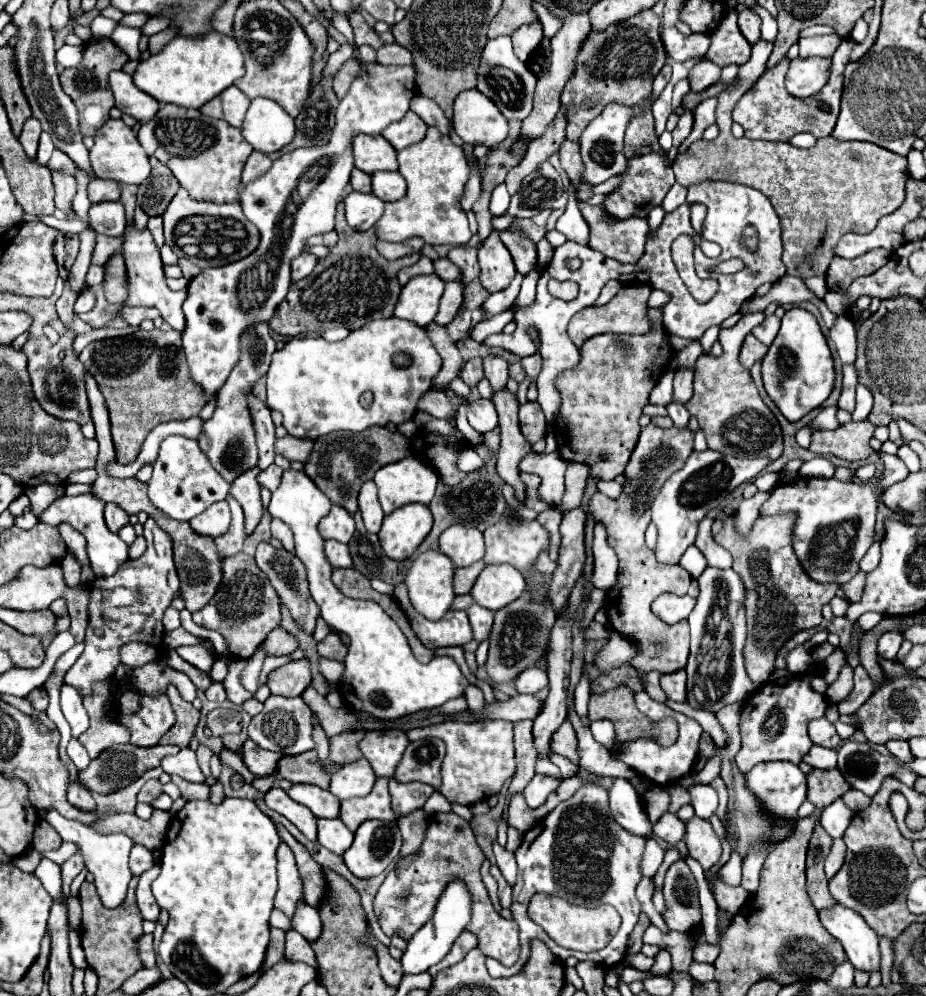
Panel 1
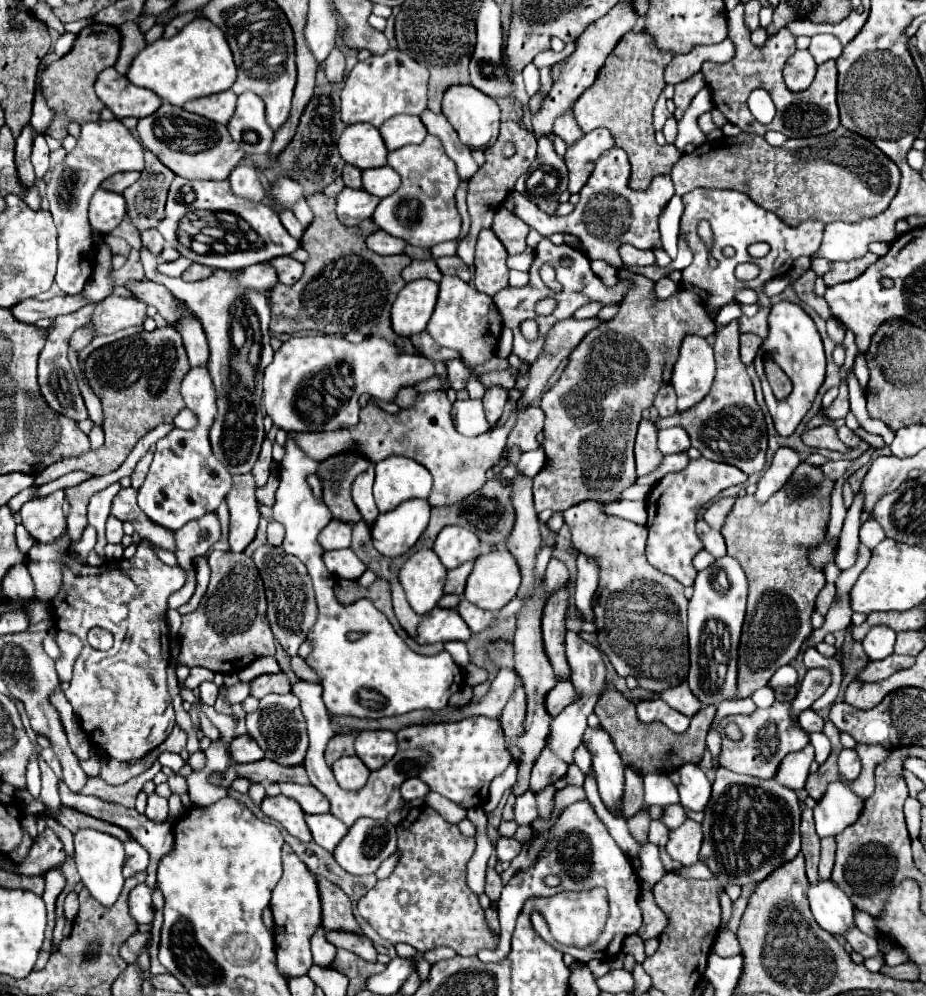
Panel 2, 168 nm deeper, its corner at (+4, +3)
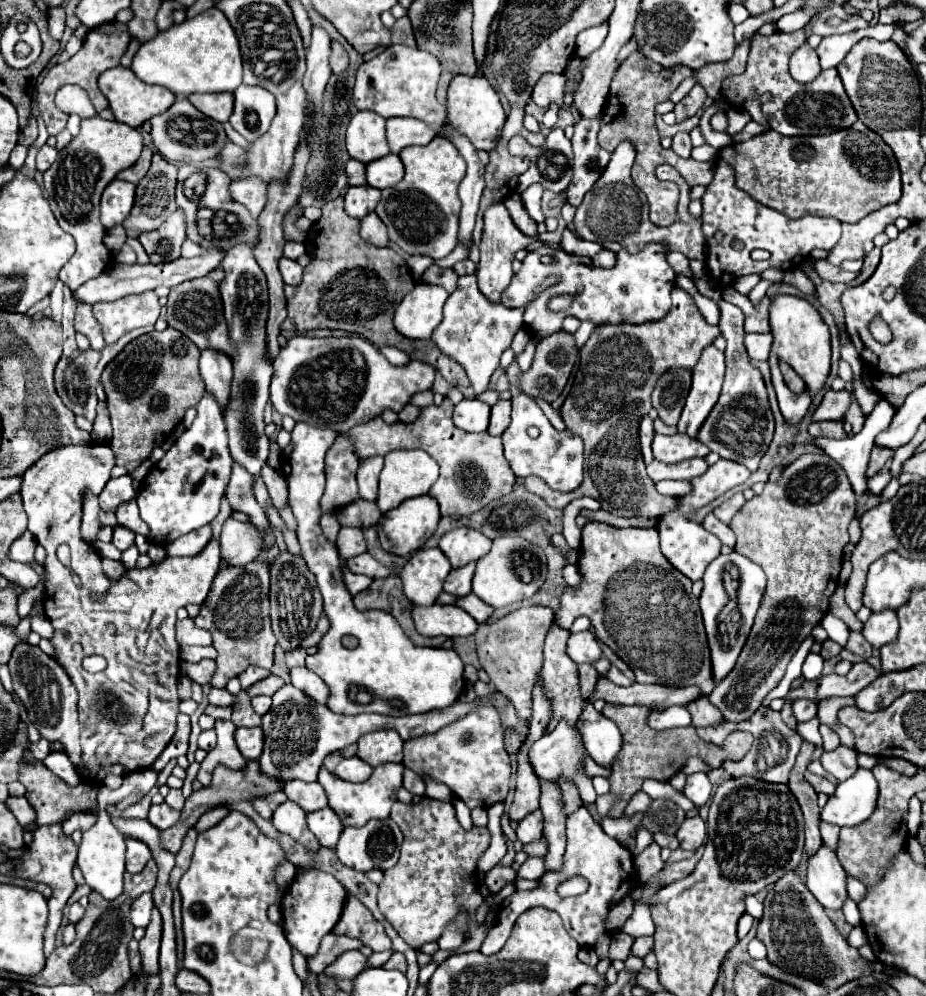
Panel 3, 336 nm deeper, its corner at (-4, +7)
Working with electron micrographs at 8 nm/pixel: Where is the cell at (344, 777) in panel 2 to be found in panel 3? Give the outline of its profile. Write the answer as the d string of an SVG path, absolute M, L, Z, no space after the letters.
M348 757L348 759L344 759L334 769L334 773L338 777L342 777L344 781L350 781L350 783L362 783L362 781L366 781L372 775L372 771L374 769L370 765L366 765L360 757Z

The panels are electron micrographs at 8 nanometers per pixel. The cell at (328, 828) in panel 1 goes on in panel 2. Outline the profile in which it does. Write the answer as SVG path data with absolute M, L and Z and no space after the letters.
M326 813L326 815L306 815L306 823L310 827L314 843L324 847L326 851L334 851L336 845L342 841L342 837L348 831L348 827L330 813Z

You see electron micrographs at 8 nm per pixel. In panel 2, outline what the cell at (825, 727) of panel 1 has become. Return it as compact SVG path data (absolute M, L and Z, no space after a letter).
M806 709L798 715L798 723L806 733L814 733L814 731L822 731L824 719L818 713L814 713L812 709Z

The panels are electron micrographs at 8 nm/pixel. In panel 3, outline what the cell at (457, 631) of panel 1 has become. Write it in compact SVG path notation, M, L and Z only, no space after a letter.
M432 605L432 607L414 607L414 625L420 635L426 637L462 637L474 635L478 623L456 605Z

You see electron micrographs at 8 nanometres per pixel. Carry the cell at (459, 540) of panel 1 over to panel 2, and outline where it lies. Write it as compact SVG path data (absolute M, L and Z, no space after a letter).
M446 527L438 533L434 551L446 569L454 569L466 561L474 561L482 549L478 537L468 529Z

